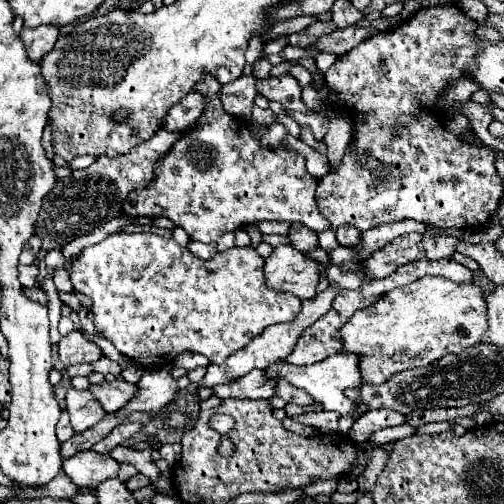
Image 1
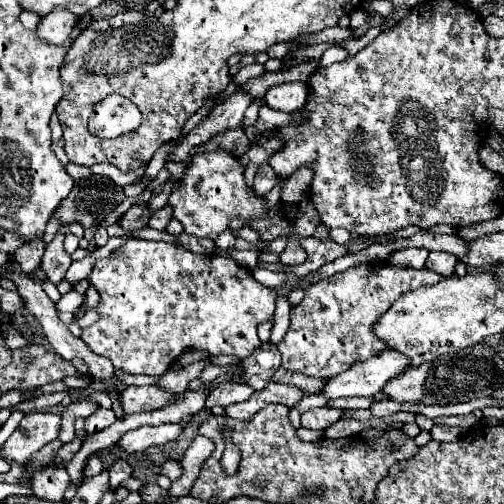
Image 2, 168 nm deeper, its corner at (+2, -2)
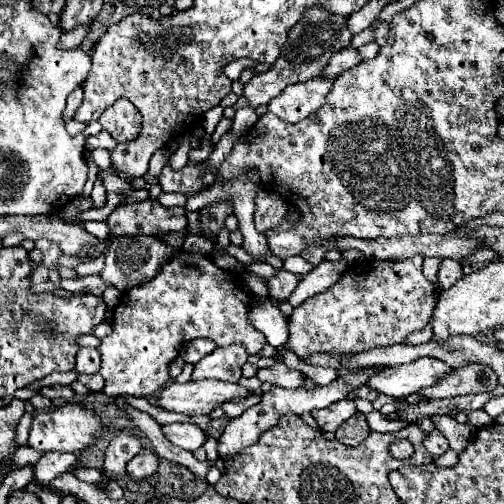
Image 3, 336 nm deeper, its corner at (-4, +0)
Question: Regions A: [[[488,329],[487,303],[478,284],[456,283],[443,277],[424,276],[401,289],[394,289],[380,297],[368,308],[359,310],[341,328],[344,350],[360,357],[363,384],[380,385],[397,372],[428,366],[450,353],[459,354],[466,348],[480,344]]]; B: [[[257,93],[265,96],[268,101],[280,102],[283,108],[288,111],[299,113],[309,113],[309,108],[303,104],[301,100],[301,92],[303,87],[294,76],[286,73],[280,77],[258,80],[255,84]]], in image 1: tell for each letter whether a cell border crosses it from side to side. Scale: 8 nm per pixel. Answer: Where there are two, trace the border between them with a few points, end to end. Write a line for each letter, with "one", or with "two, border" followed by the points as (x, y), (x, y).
A: one
B: one

